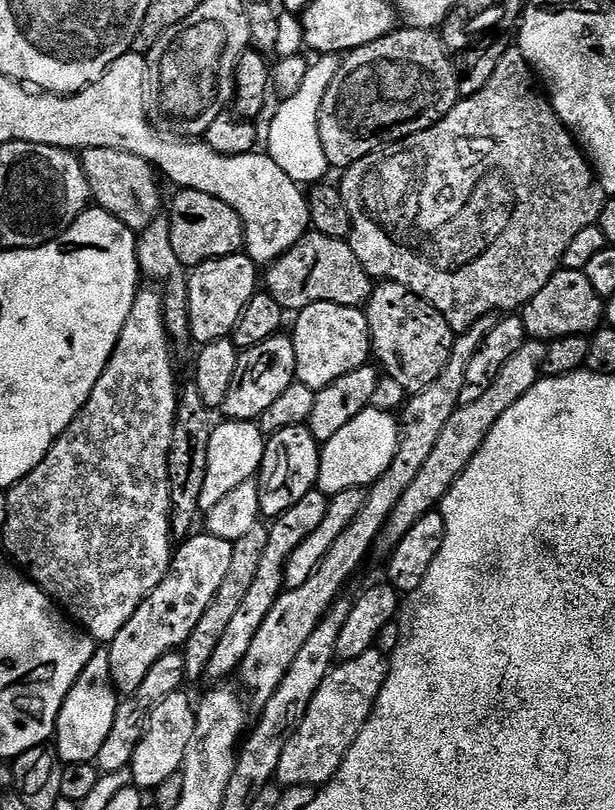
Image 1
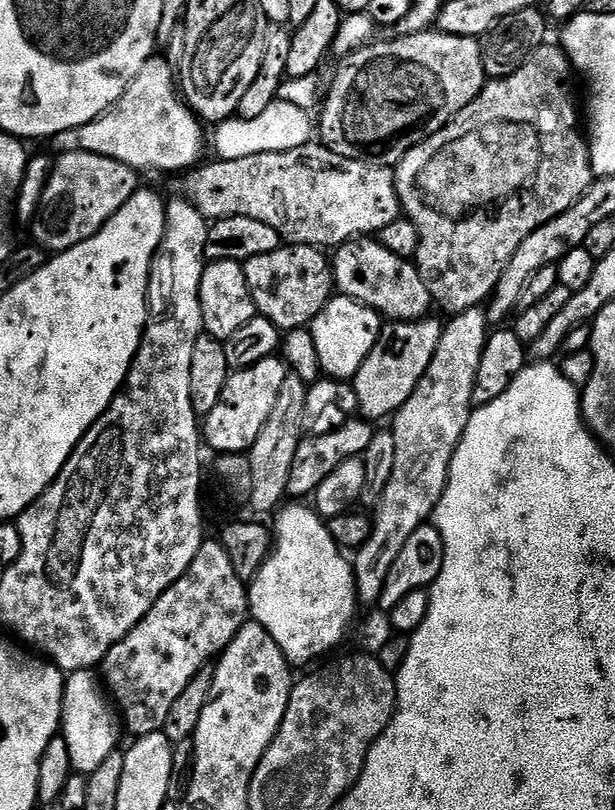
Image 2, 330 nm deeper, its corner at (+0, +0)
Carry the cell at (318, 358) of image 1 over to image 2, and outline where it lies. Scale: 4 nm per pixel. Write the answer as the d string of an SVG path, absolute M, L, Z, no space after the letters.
M333 295L310 325L314 347L318 350L321 373L334 380L351 381L358 374L362 362L366 362L370 350L374 350L381 327L382 317L373 308L368 308L348 296Z

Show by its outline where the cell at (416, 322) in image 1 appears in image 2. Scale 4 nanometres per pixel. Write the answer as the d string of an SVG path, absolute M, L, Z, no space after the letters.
M357 238L339 245L331 257L332 279L339 295L365 304L389 321L423 320L434 308L430 290L412 260L404 260L394 250L386 250L376 238Z

